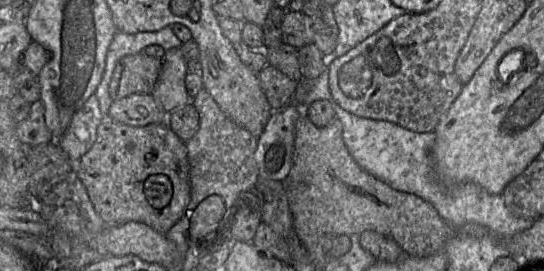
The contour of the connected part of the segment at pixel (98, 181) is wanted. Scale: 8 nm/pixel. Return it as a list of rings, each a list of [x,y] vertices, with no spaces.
[[[105,118],[97,128],[96,140],[90,150],[75,162],[75,171],[85,186],[96,213],[108,226],[134,221],[165,234],[182,217],[191,199],[186,142],[167,123],[131,126]]]

